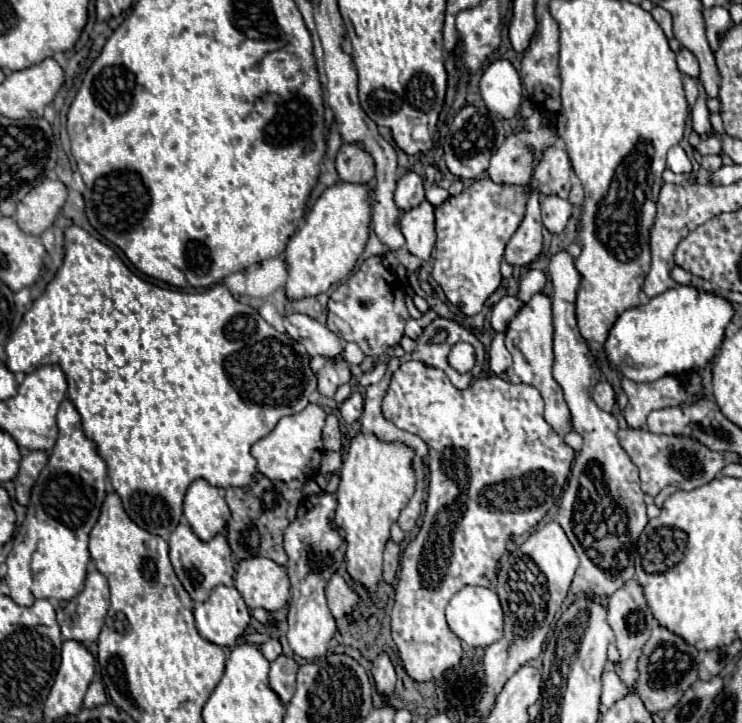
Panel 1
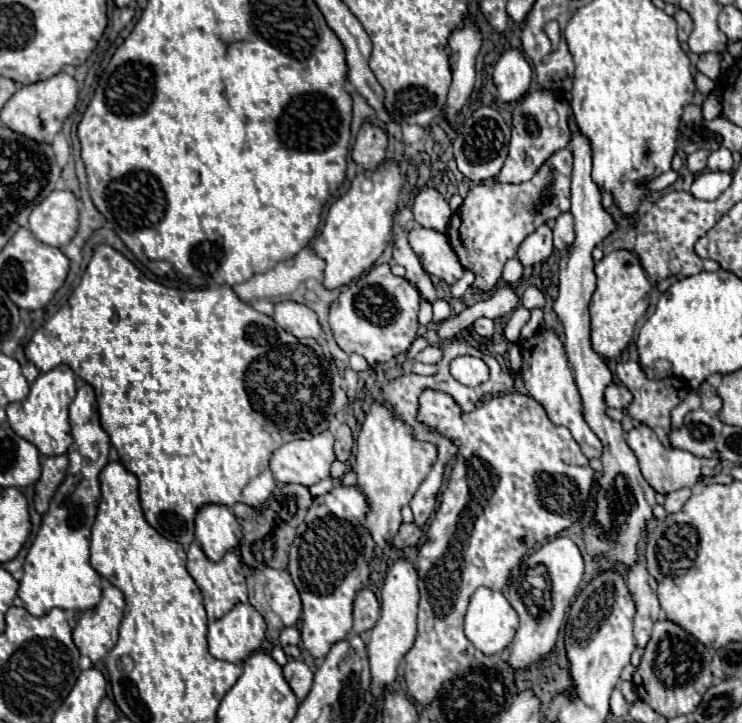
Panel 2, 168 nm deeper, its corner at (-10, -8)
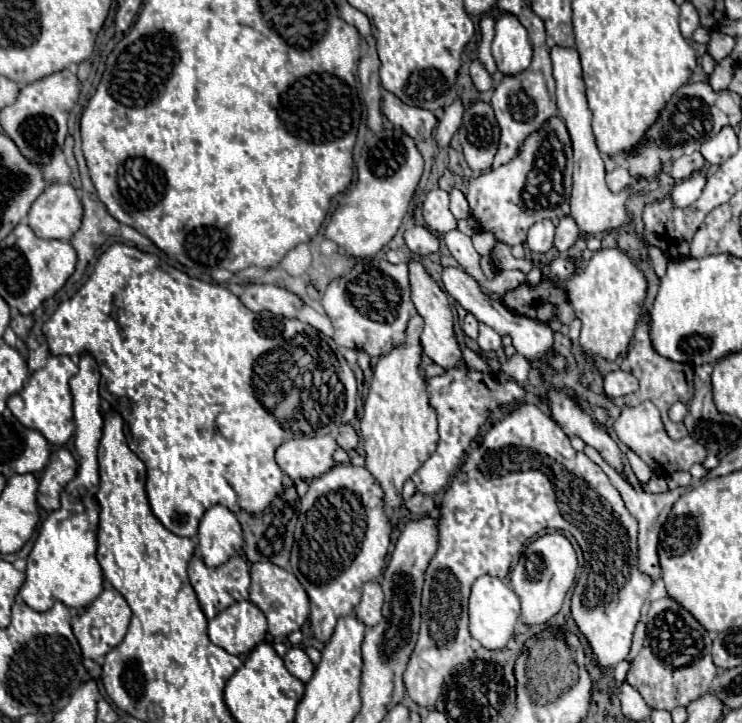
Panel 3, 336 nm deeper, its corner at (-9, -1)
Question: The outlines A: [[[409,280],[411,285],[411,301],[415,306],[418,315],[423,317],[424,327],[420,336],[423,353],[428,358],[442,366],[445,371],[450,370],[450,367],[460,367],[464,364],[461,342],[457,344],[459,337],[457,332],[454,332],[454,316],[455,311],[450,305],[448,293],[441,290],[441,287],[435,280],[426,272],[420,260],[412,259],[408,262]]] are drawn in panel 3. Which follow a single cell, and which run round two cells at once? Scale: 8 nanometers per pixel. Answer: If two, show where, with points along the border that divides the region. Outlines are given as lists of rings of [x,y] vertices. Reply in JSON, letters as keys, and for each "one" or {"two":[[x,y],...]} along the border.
{"A":"one"}

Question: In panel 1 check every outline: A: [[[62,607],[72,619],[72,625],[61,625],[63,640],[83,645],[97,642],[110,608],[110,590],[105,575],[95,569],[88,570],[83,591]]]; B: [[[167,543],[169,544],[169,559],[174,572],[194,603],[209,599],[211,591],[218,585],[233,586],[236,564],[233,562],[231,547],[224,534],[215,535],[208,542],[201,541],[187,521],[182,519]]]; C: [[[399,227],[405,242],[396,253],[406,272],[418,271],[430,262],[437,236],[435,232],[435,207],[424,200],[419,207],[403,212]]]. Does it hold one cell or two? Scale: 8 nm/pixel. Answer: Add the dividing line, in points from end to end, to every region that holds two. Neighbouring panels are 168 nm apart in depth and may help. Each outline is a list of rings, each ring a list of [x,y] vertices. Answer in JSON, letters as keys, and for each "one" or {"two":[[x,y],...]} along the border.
{"A":"one","B":"one","C":"one"}

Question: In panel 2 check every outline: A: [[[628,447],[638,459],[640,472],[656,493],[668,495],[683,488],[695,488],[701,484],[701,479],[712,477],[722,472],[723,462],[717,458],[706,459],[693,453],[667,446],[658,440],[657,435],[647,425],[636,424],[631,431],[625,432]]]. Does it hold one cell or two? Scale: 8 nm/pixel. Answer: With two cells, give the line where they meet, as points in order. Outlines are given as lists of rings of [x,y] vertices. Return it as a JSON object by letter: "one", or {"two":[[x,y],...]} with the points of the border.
{"A":"one"}

